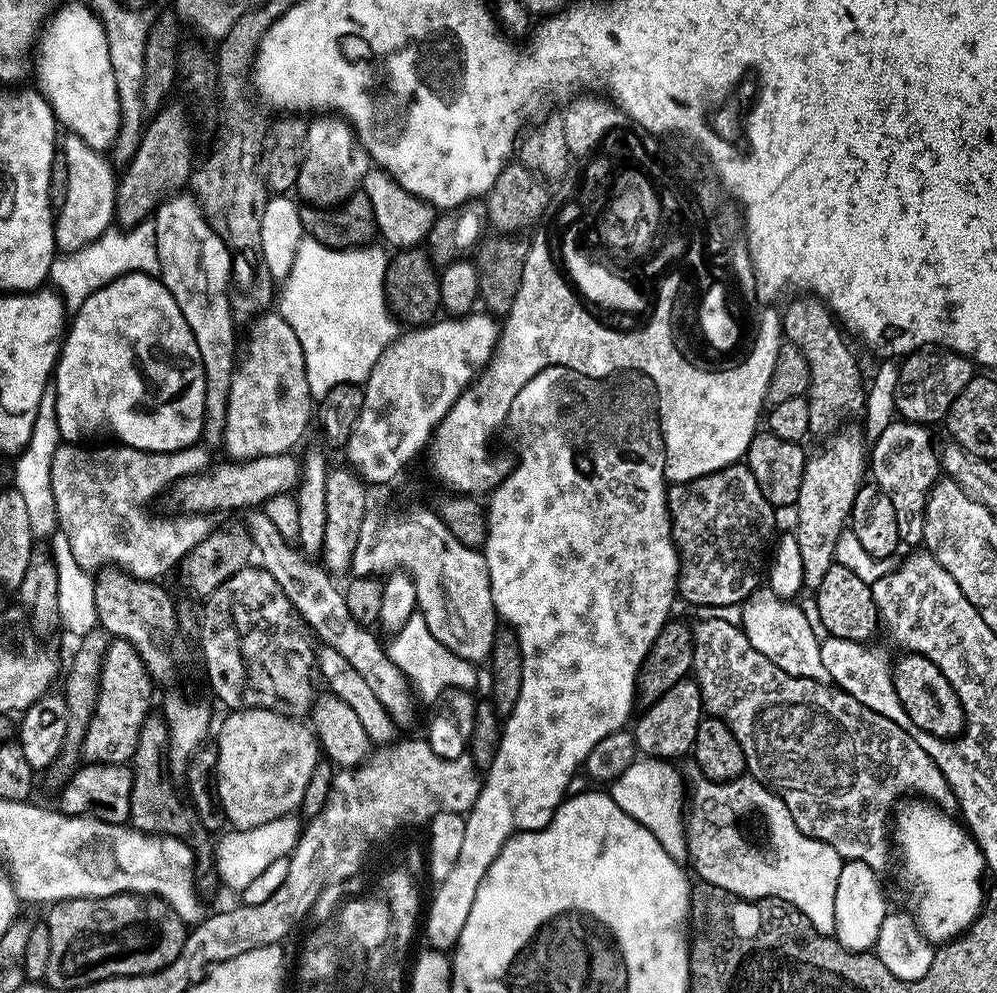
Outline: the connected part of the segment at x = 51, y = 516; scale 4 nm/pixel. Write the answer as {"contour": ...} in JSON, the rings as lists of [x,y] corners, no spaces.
{"contour":[[[50,380],[39,402],[38,415],[35,418],[34,429],[31,431],[30,442],[15,457],[14,480],[12,480],[13,487],[22,494],[25,505],[29,508],[31,534],[36,540],[51,537],[58,528],[56,507],[50,486],[50,466],[53,465],[53,456],[59,443],[61,443],[61,438],[57,424],[57,386],[55,381]]]}

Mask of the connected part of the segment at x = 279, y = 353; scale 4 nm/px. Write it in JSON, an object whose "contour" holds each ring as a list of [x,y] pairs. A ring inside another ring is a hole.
{"contour":[[[269,310],[260,313],[255,320],[247,325],[248,341],[243,341],[242,351],[239,353],[236,362],[236,372],[232,376],[230,382],[230,394],[228,395],[228,405],[226,406],[226,426],[224,427],[224,439],[222,448],[229,452],[233,461],[239,462],[242,460],[253,460],[259,456],[277,456],[283,452],[291,453],[292,447],[299,442],[304,436],[304,431],[308,428],[308,423],[313,423],[314,420],[314,401],[310,392],[310,385],[306,378],[306,364],[304,364],[302,346],[298,342],[298,334],[294,334],[294,329],[290,326],[290,322],[286,322],[286,318],[282,318],[279,311]]]}

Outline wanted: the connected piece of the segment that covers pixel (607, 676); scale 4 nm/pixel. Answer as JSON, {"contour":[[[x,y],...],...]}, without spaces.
{"contour":[[[578,448],[573,449],[572,457],[569,458],[568,462],[560,462],[560,464],[554,464],[554,462],[550,462],[548,460],[548,456],[552,456],[552,454],[548,454],[548,452],[542,452],[542,450],[518,450],[518,461],[516,465],[512,468],[512,473],[509,474],[508,477],[505,478],[504,481],[497,483],[495,487],[493,487],[490,495],[486,500],[486,511],[488,513],[488,529],[486,530],[486,542],[483,546],[483,553],[486,560],[486,566],[490,570],[490,594],[492,595],[492,601],[494,602],[494,606],[496,607],[497,617],[507,627],[511,628],[513,632],[515,632],[516,637],[518,638],[518,646],[522,650],[522,690],[518,694],[518,702],[514,706],[514,710],[512,713],[507,716],[507,718],[503,721],[501,730],[500,730],[500,741],[498,742],[498,750],[494,754],[494,762],[491,766],[483,773],[482,783],[480,785],[480,793],[478,794],[478,798],[474,802],[474,806],[469,808],[466,815],[464,816],[464,825],[466,826],[466,834],[462,838],[462,847],[460,852],[458,853],[458,859],[454,861],[454,867],[451,868],[450,874],[446,878],[442,878],[435,885],[436,893],[432,896],[432,901],[427,901],[426,910],[428,906],[428,921],[424,924],[424,932],[428,935],[428,944],[433,948],[439,948],[441,950],[452,950],[455,949],[456,943],[458,942],[458,938],[462,934],[462,926],[466,926],[466,917],[470,915],[470,906],[474,906],[474,894],[478,890],[478,886],[482,886],[482,878],[486,878],[486,870],[490,870],[490,866],[494,862],[494,858],[498,858],[498,854],[502,850],[502,846],[506,843],[507,840],[510,839],[511,836],[516,835],[517,832],[521,830],[535,830],[537,828],[545,828],[547,824],[552,821],[552,815],[555,814],[556,809],[560,807],[561,804],[564,803],[566,797],[569,795],[570,789],[568,787],[572,784],[572,775],[577,771],[578,773],[581,771],[582,765],[584,763],[584,759],[588,757],[590,754],[590,750],[594,750],[594,746],[598,746],[598,742],[602,742],[602,738],[606,738],[606,734],[614,734],[615,732],[621,731],[625,727],[624,724],[630,717],[633,715],[632,712],[632,704],[635,705],[637,703],[636,699],[636,679],[638,678],[638,674],[640,673],[640,668],[644,664],[644,659],[646,658],[646,654],[650,650],[650,646],[656,641],[658,638],[658,634],[662,630],[662,626],[668,623],[670,619],[670,613],[668,611],[672,608],[672,603],[677,603],[678,600],[678,581],[680,579],[680,554],[676,551],[676,544],[672,540],[672,519],[670,518],[670,514],[668,513],[668,497],[667,497],[667,489],[668,483],[667,480],[664,479],[664,471],[661,469],[655,469],[654,467],[648,467],[646,462],[637,462],[637,461],[623,461],[619,457],[613,457],[612,462],[608,462],[606,460],[602,461],[594,461],[594,454],[590,450],[580,450]]]}

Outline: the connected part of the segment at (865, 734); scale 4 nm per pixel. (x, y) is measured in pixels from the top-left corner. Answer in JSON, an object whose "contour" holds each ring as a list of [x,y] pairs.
{"contour":[[[700,620],[697,625],[692,628],[694,658],[692,659],[691,675],[700,688],[705,713],[718,717],[722,722],[726,722],[726,726],[730,726],[734,738],[738,738],[738,742],[742,746],[742,754],[746,754],[748,772],[756,777],[758,783],[765,784],[775,796],[782,798],[782,802],[786,802],[786,806],[790,810],[798,830],[802,830],[802,834],[834,846],[834,850],[838,850],[838,854],[845,861],[861,860],[866,862],[866,866],[883,870],[888,864],[888,848],[890,852],[890,817],[901,801],[915,793],[917,797],[945,810],[957,807],[956,796],[952,793],[952,787],[946,782],[942,770],[938,770],[934,758],[930,758],[930,754],[926,754],[926,750],[922,750],[922,746],[918,746],[915,735],[909,729],[890,722],[890,718],[882,718],[882,714],[874,714],[874,710],[870,710],[870,706],[862,706],[862,702],[858,702],[858,698],[846,694],[840,688],[829,686],[819,680],[798,678],[786,674],[786,670],[774,666],[774,662],[770,662],[770,658],[766,658],[766,654],[758,654],[758,650],[754,650],[754,646],[750,646],[744,629],[735,624],[721,620]]]}

